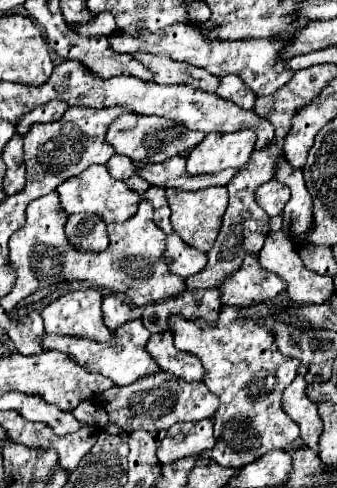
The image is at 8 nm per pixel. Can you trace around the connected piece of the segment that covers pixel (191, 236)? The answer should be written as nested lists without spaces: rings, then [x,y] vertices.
[[[212,186],[196,192],[186,192],[186,190],[176,190],[170,188],[166,190],[166,200],[172,210],[172,226],[174,232],[192,248],[208,252],[214,246],[214,240],[220,232],[222,226],[222,216],[228,206],[228,190],[226,186]]]

